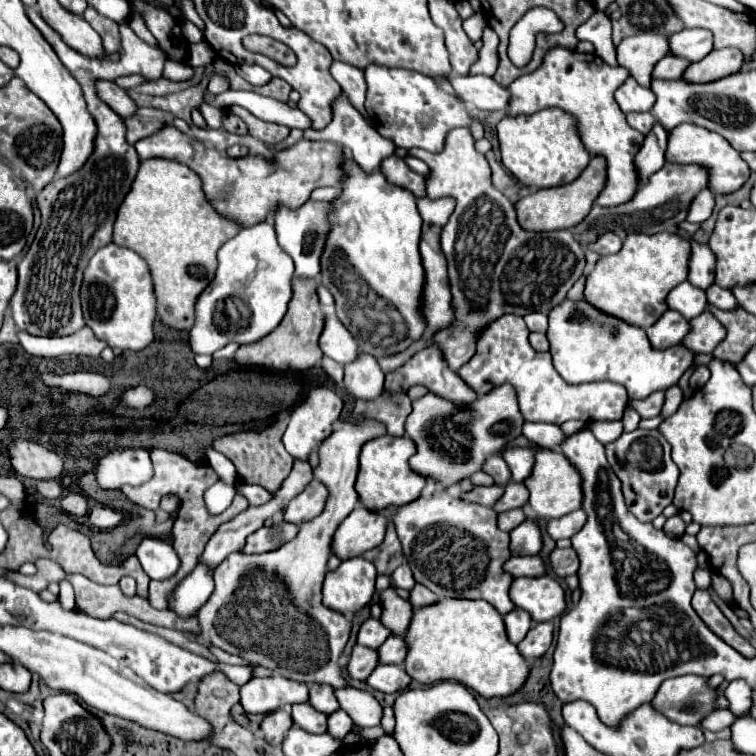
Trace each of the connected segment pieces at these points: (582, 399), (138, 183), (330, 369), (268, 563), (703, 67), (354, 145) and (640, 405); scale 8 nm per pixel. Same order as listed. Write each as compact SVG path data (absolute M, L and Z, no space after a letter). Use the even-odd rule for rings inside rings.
M502 315L478 335L478 347L472 359L462 365L458 377L478 395L486 395L502 383L510 383L516 391L520 411L526 421L544 421L562 425L568 419L592 421L620 421L628 405L626 389L618 383L600 381L588 385L568 385L552 365L550 353L534 351L528 343L528 327L518 315Z
M142 159L138 175L132 183L132 191L126 195L126 199L118 207L112 243L134 249L146 261L152 281L154 281L158 319L170 329L188 331L194 323L194 301L202 293L202 289L210 283L210 279L214 277L218 249L228 239L232 239L238 231L240 231L240 227L234 221L222 219L212 209L212 205L206 201L202 187L200 187L200 179L194 171L190 171L186 165L182 165L178 161Z
M322 357L320 367L326 371L326 375L328 375L336 385L340 385L340 383L342 383L342 379L344 379L344 369L342 369L342 365L340 365L340 363L334 363L332 359Z
M364 419L362 425L350 425L350 423L346 423L346 425L338 427L338 429L334 429L334 431L320 443L320 447L318 447L318 457L320 457L320 461L318 461L318 465L312 469L312 471L314 471L314 479L326 483L326 487L328 487L328 491L330 491L328 503L326 503L326 507L324 507L324 513L320 513L320 515L314 517L312 521L302 523L302 525L300 525L300 533L298 533L292 541L284 543L280 549L274 549L274 551L268 551L268 553L258 553L258 555L234 553L234 555L228 555L228 557L216 567L216 571L214 571L214 585L216 585L216 587L214 587L214 595L210 595L210 603L206 603L206 605L212 605L212 607L202 607L200 617L198 617L198 619L200 619L200 627L202 627L202 635L210 637L210 641L212 641L214 647L220 647L220 649L224 649L226 653L238 655L238 657L242 657L242 659L246 659L246 661L258 663L258 665L262 665L262 667L266 667L266 669L272 669L276 675L282 675L282 677L286 677L286 679L294 679L294 681L302 681L302 683L328 683L328 685L332 685L332 687L346 687L346 679L344 679L340 667L338 667L338 657L340 657L340 653L342 653L342 649L344 649L344 645L346 645L346 641L348 641L348 637L350 637L350 621L348 621L344 615L338 615L338 611L330 611L328 607L322 605L322 593L320 593L320 589L322 589L322 579L324 579L324 575L326 575L326 563L328 563L328 557L330 557L330 553L332 553L332 537L334 537L334 531L336 531L336 527L342 523L342 519L346 519L346 517L354 511L354 507L358 505L358 493L356 493L356 489L354 489L354 483L356 483L356 475L358 475L358 455L360 455L360 447L362 447L366 441L376 439L376 437L380 437L380 435L384 435L384 433L386 433L386 431L384 431L384 425L378 423L378 421L374 421L374 419Z
M718 49L708 53L702 61L692 63L684 71L682 79L686 79L686 83L712 83L714 79L738 73L740 67L742 67L742 51Z
M342 95L336 103L334 103L334 119L332 123L322 129L322 131L304 131L304 139L308 141L330 141L340 145L344 151L348 151L348 155L366 171L374 171L380 167L382 159L386 159L386 155L394 155L396 147L394 143L390 143L390 139L384 139L368 121L364 121L364 117L348 103L348 99Z
M664 391L652 393L648 399L640 399L640 401L630 401L630 405L640 413L640 417L648 419L648 417L658 417L660 409L664 403Z

